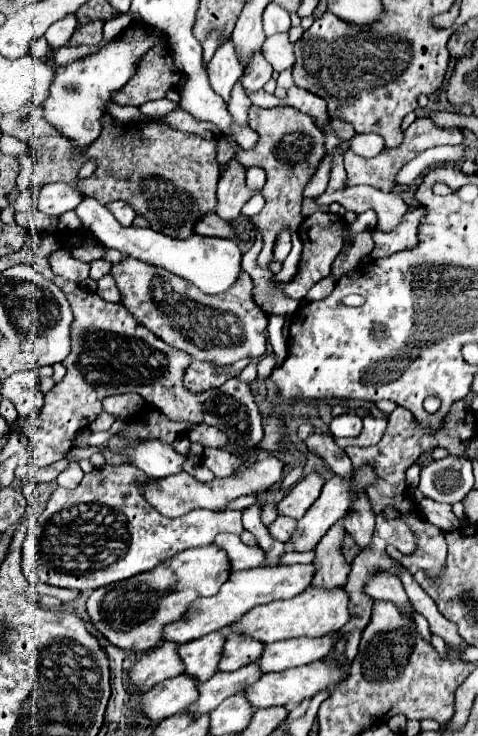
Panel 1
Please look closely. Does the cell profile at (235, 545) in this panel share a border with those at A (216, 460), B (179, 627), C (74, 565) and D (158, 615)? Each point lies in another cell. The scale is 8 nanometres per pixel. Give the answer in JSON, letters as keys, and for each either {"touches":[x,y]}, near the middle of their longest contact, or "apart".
{"A":"apart","B":{"touches":[248,567]},"C":{"touches":[224,533]},"D":{"touches":[225,553]}}

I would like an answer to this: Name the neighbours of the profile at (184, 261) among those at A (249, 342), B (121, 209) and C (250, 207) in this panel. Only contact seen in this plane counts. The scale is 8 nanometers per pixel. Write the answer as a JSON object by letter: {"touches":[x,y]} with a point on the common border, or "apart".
{"A":{"touches":[182,277]},"B":{"touches":[115,218]},"C":"apart"}

